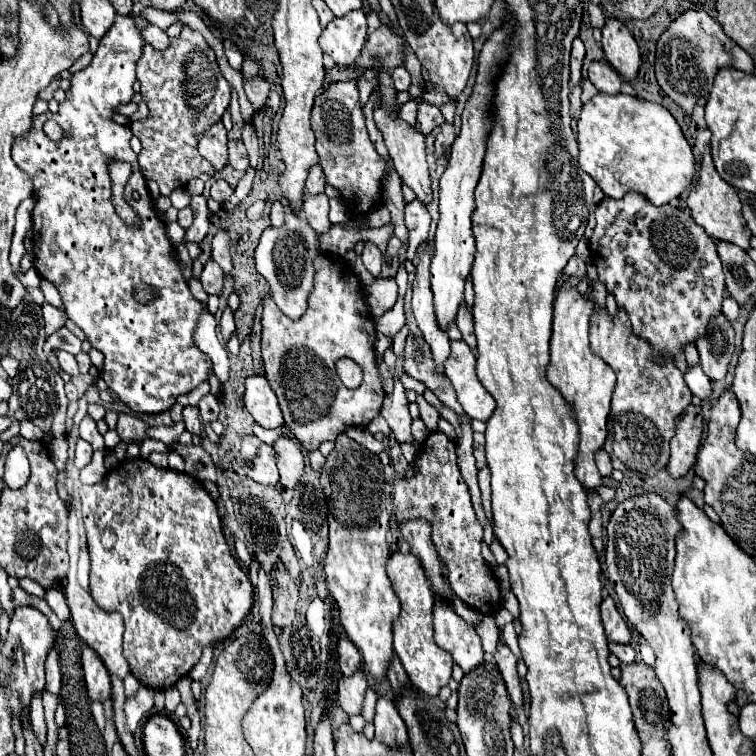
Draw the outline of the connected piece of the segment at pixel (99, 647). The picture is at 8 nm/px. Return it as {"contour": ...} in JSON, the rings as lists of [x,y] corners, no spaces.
{"contour":[[[70,569],[67,574],[65,596],[67,596],[69,610],[71,610],[71,620],[73,620],[73,626],[75,626],[77,634],[79,634],[79,638],[89,648],[93,648],[97,652],[97,656],[103,660],[103,664],[107,666],[107,670],[111,674],[117,674],[119,678],[125,678],[129,674],[129,664],[127,664],[125,656],[123,656],[123,650],[121,650],[121,642],[123,642],[123,618],[119,614],[111,614],[111,612],[101,610],[95,604],[95,600],[91,598],[91,594],[77,584],[73,569]]]}

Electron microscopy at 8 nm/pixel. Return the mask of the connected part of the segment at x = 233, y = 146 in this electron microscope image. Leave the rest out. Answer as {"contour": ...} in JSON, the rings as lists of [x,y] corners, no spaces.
{"contour":[[[229,140],[227,146],[229,146],[229,164],[235,170],[245,172],[245,168],[249,166],[249,158],[247,158],[247,150],[245,150],[243,142],[241,140]]]}

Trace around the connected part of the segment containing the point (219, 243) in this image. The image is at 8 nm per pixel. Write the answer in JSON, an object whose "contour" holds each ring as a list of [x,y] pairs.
{"contour":[[[219,232],[215,238],[213,238],[213,254],[211,258],[221,266],[221,270],[225,274],[231,274],[233,270],[233,264],[231,264],[231,254],[229,254],[229,234],[227,232]]]}

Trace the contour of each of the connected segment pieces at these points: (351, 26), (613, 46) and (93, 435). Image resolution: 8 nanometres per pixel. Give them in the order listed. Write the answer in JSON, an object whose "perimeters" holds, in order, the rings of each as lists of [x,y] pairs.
{"perimeters":[[[[353,10],[341,18],[335,18],[321,32],[319,46],[331,56],[337,66],[349,66],[359,58],[359,52],[367,40],[367,20],[363,10]]],[[[609,18],[603,28],[603,52],[625,82],[635,80],[641,66],[641,52],[627,26],[617,22],[617,18]]],[[[85,416],[81,426],[79,426],[79,436],[89,442],[93,446],[93,450],[105,450],[105,444],[103,444],[103,436],[97,432],[97,426],[95,426],[95,420],[91,416]]]]}

